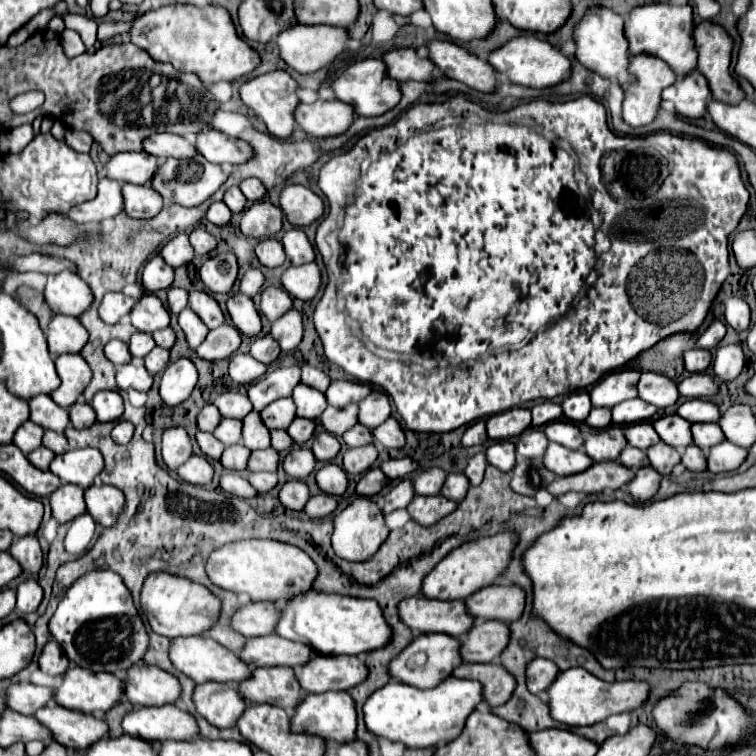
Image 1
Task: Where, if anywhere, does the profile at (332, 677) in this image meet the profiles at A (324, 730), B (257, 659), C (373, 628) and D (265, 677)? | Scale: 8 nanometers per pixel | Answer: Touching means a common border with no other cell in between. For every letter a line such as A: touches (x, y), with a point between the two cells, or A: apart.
A: touches (325, 691)
B: touches (307, 662)
C: touches (337, 654)
D: touches (298, 681)

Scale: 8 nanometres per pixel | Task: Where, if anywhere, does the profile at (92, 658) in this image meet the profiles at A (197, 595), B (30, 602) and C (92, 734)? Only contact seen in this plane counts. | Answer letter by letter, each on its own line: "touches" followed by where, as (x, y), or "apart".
A: touches (141, 614)
B: apart
C: apart

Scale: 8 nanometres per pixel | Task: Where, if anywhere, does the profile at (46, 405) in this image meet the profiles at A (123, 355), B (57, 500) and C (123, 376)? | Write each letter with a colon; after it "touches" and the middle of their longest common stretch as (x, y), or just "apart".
A: apart
B: apart
C: apart

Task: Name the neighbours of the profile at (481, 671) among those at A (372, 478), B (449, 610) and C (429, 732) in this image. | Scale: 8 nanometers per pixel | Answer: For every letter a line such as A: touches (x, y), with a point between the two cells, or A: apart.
A: apart
B: apart
C: touches (473, 679)

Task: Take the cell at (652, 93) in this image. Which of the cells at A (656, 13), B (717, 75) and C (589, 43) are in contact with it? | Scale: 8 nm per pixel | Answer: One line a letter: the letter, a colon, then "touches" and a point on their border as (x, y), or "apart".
A: touches (660, 58)
B: apart
C: touches (631, 73)

